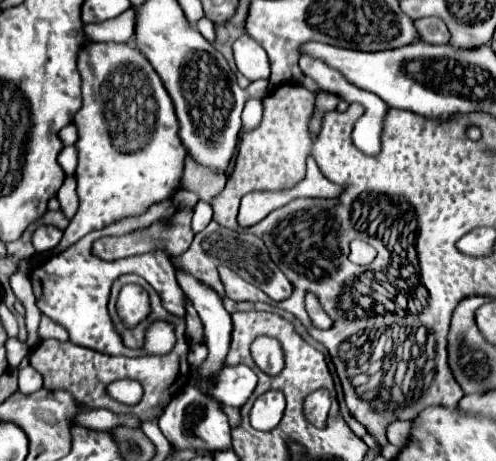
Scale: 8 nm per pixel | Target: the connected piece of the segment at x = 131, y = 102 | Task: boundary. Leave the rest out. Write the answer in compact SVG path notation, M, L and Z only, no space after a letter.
M115 42L87 44L77 56L77 70L83 80L83 106L73 116L73 124L77 126L79 134L75 142L75 148L79 152L75 178L81 206L67 226L63 240L49 254L59 254L89 232L101 230L123 216L137 216L151 204L171 198L179 188L185 158L185 148L183 144L179 144L179 122L171 104L171 96L167 96L167 90L163 88L157 72L153 72L147 58L143 58L143 54L135 46Z

